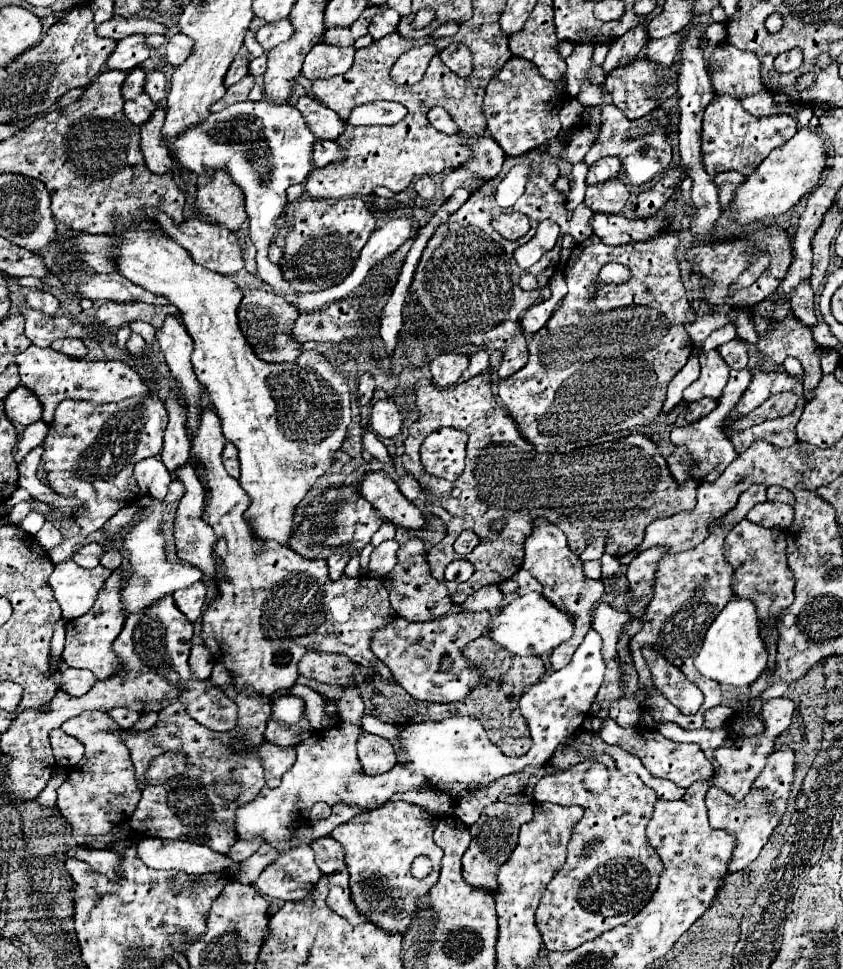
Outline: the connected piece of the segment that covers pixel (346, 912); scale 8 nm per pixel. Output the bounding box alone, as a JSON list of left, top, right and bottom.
[327,870,363,924]

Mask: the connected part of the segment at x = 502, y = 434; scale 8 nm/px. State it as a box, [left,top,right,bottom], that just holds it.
[403,372,699,604]

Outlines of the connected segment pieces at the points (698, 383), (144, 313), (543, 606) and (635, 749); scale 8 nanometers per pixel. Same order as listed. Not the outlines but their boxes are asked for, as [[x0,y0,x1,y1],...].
[[683,350,729,402],[95,302,181,330],[489,594,573,656],[599,718,713,786]]

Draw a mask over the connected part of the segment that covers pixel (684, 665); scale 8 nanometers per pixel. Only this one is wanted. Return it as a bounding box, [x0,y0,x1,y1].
[631,484,767,730]

